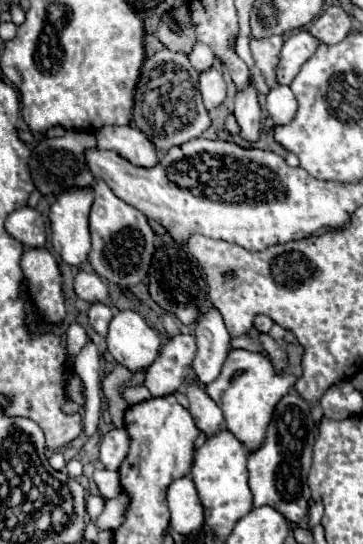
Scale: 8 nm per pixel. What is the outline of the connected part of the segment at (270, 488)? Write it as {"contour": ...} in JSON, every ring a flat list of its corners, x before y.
{"contour":[[288,393,278,401,272,421,266,429,264,443,248,453,248,473,250,491,254,495,254,505,270,505,286,515,290,521,298,523,308,513,308,469,312,465,312,447,316,441,316,427,310,415,310,405,296,393]]}

